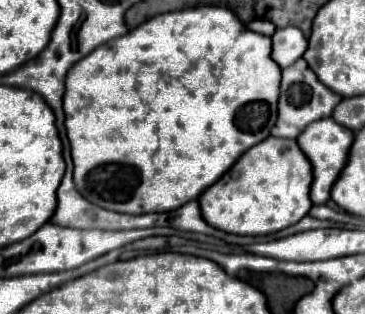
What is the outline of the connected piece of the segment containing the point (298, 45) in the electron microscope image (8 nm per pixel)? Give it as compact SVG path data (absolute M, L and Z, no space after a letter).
M287 26L287 28L281 28L277 30L273 36L273 52L271 52L271 58L281 66L281 68L287 68L291 66L295 60L299 60L305 50L307 50L307 38L305 34L295 28L295 26Z

